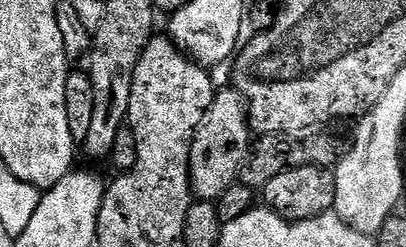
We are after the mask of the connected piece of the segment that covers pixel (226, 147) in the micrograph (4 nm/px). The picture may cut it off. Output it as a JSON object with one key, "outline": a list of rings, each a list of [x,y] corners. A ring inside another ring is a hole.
{"outline":[[[232,87],[218,88],[189,148],[189,187],[192,196],[198,201],[216,202],[227,187],[238,184],[241,164],[249,153],[250,144],[251,130],[244,98]]]}

